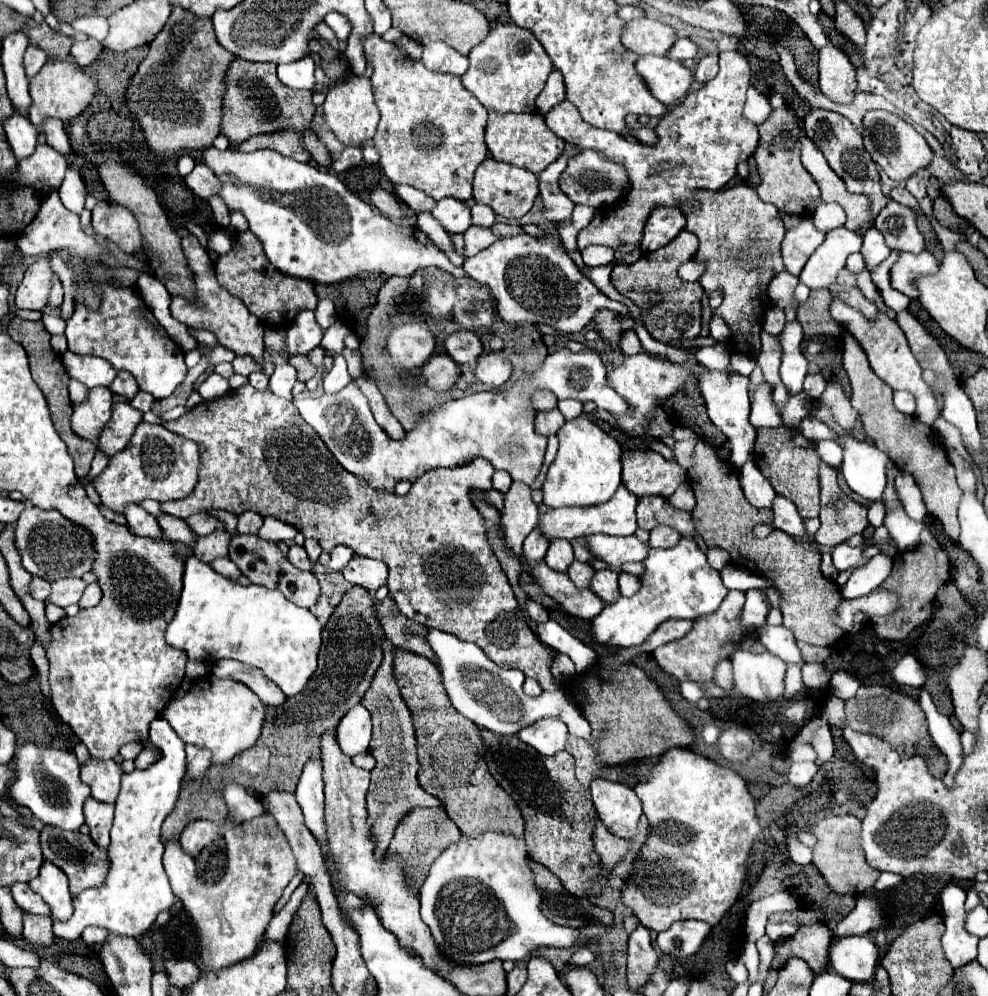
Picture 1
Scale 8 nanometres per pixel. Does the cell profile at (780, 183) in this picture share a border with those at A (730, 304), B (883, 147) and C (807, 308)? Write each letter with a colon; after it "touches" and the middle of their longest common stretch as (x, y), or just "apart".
A: touches (768, 202)
B: apart
C: apart

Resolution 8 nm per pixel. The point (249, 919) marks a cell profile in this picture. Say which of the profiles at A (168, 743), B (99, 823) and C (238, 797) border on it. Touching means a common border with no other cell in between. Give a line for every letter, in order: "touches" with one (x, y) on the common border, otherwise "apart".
A: touches (166, 873)
B: apart
C: touches (248, 819)

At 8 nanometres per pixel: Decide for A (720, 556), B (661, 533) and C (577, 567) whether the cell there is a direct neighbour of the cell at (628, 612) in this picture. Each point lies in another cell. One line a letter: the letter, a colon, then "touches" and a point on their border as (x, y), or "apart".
A: touches (710, 564)
B: touches (667, 547)
C: apart

